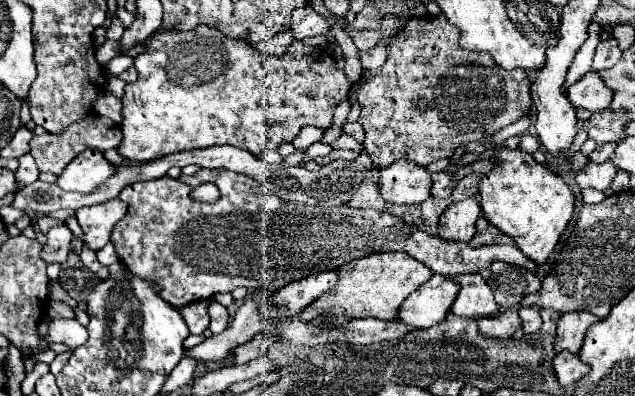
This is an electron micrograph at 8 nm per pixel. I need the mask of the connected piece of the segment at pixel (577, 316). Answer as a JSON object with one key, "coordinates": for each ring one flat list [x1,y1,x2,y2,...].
{"coordinates":[[571,311,571,313,563,313,559,317,559,325,557,325,557,337,555,337,555,351,571,351,571,353,579,353,583,339,585,339,585,331,591,323,599,321,593,313,587,311]]}

